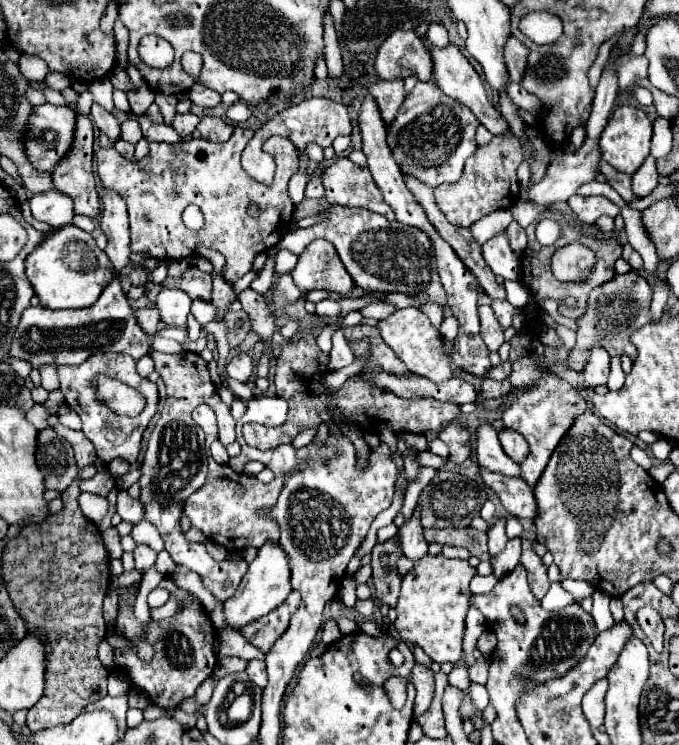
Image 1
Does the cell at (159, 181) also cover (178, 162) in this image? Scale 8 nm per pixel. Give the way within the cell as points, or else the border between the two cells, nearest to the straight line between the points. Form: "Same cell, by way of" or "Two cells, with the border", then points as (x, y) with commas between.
Same cell, by way of (160, 184), (167, 178)

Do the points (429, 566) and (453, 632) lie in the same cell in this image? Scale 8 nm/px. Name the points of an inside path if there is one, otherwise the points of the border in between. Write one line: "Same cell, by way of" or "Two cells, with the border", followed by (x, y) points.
Same cell, by way of (445, 635)

